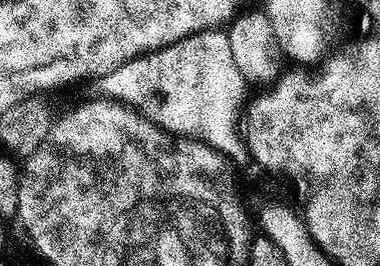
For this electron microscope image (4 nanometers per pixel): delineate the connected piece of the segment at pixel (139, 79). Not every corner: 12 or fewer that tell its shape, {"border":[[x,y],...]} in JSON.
{"border":[[221,28],[96,84],[177,137],[247,160],[246,82]]}

